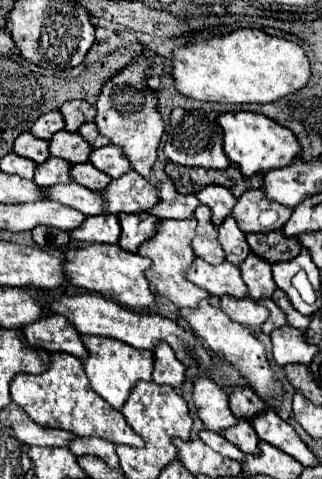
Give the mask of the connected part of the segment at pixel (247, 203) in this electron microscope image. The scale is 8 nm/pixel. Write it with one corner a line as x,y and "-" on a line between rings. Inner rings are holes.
251,189
237,199
231,215
243,233
269,233
289,221
291,209
265,199
261,189

